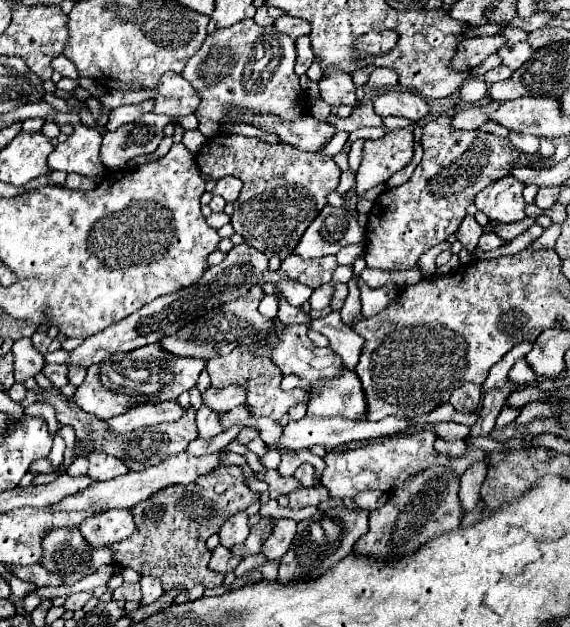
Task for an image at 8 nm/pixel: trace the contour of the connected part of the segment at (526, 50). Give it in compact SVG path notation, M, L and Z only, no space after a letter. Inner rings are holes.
M514 43L514 45L500 47L498 55L502 57L502 63L506 67L516 71L516 69L520 69L532 57L532 49L530 49L528 43Z

